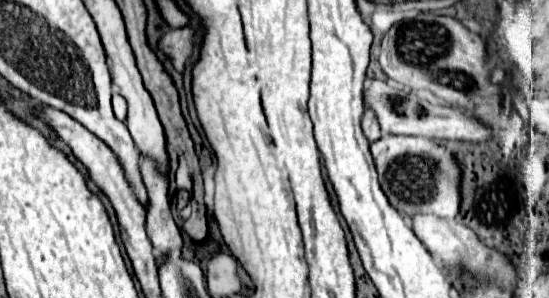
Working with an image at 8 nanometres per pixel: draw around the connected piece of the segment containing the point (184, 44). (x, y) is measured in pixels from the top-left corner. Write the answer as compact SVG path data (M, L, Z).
M188 26L184 28L172 28L166 34L160 36L158 40L158 48L170 58L172 66L182 72L186 60L192 54L192 30Z

